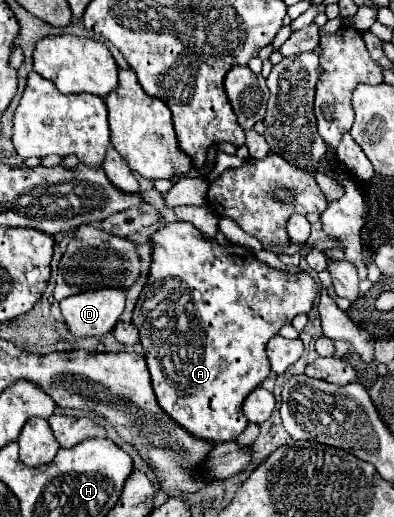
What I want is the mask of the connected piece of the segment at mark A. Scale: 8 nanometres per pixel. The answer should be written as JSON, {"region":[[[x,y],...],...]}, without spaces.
{"region":[[[170,222],[166,226],[162,226],[160,230],[156,230],[150,238],[152,242],[152,262],[150,262],[150,272],[148,272],[148,280],[146,280],[146,286],[136,302],[136,308],[134,308],[134,316],[132,316],[132,324],[138,326],[140,330],[140,344],[144,346],[144,356],[146,356],[146,362],[148,362],[148,370],[150,370],[150,376],[152,376],[152,388],[154,388],[154,394],[158,398],[158,404],[162,406],[162,410],[166,414],[170,414],[178,424],[186,426],[186,430],[194,432],[196,436],[202,436],[202,438],[208,438],[208,440],[214,440],[214,442],[226,442],[226,440],[234,440],[238,438],[246,426],[248,426],[248,418],[244,416],[242,412],[242,404],[246,400],[246,396],[262,384],[262,380],[270,374],[270,364],[268,364],[268,356],[266,356],[266,342],[278,334],[280,326],[284,324],[290,324],[290,320],[296,316],[296,314],[308,314],[312,310],[312,304],[318,296],[316,292],[316,280],[300,270],[300,272],[286,272],[286,270],[278,270],[278,268],[272,268],[268,266],[266,262],[260,262],[250,250],[246,250],[244,246],[220,246],[216,240],[210,240],[210,238],[204,238],[204,234],[194,228],[194,224],[190,222]]]}

